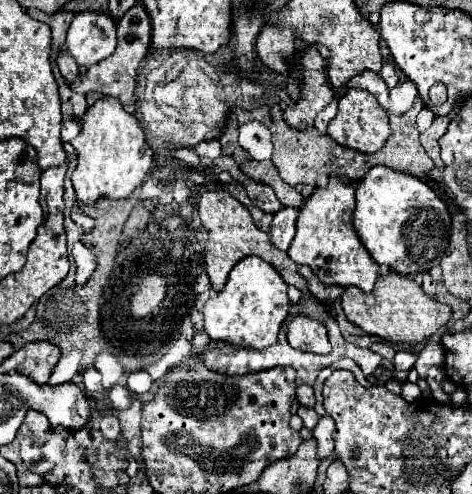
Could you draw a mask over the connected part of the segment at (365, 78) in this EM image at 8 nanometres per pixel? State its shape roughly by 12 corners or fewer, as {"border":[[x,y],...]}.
{"border":[[362,71],[348,87],[364,89],[388,107],[388,87],[374,71]]}

